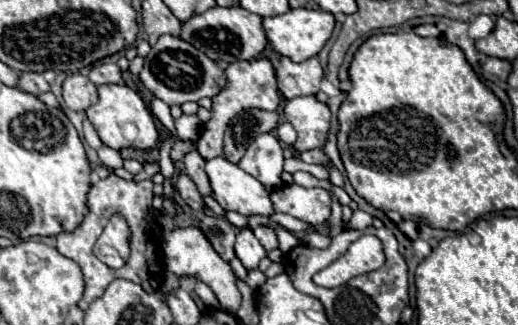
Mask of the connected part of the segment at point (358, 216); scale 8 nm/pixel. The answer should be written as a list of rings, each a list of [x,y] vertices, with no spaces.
[[[357,209],[357,211],[353,211],[353,217],[349,219],[349,227],[351,229],[365,229],[371,225],[371,221],[373,221],[373,217],[369,213]]]

